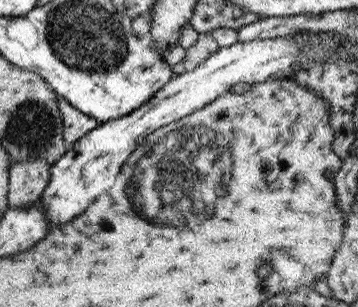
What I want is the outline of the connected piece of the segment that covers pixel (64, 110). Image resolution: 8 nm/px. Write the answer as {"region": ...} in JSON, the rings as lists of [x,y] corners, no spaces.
{"region":[[[57,95],[55,101],[62,119],[62,138],[68,146],[99,125],[95,118],[81,113],[63,97]]]}

